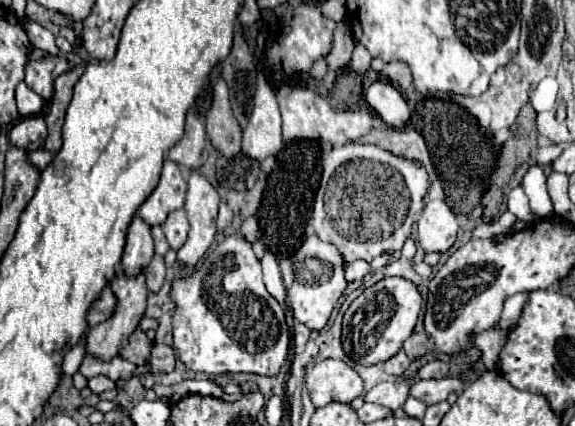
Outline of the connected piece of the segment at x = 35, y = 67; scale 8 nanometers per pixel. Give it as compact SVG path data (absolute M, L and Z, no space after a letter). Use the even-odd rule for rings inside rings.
M44 54L38 60L28 60L24 66L26 78L24 82L28 84L28 88L32 88L36 94L40 94L44 100L52 98L54 92L54 84L52 80L58 74L68 72L70 62L64 56L52 56L52 54Z

